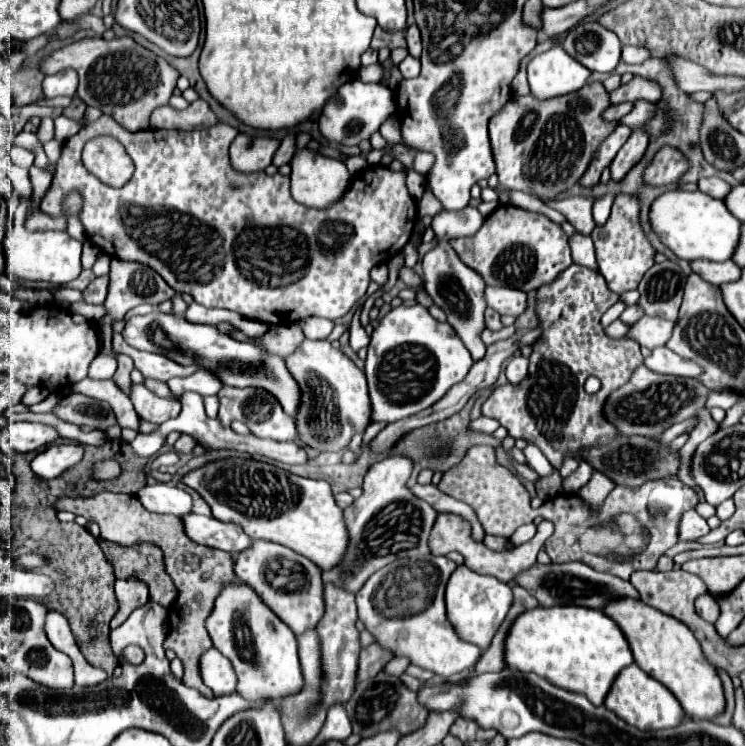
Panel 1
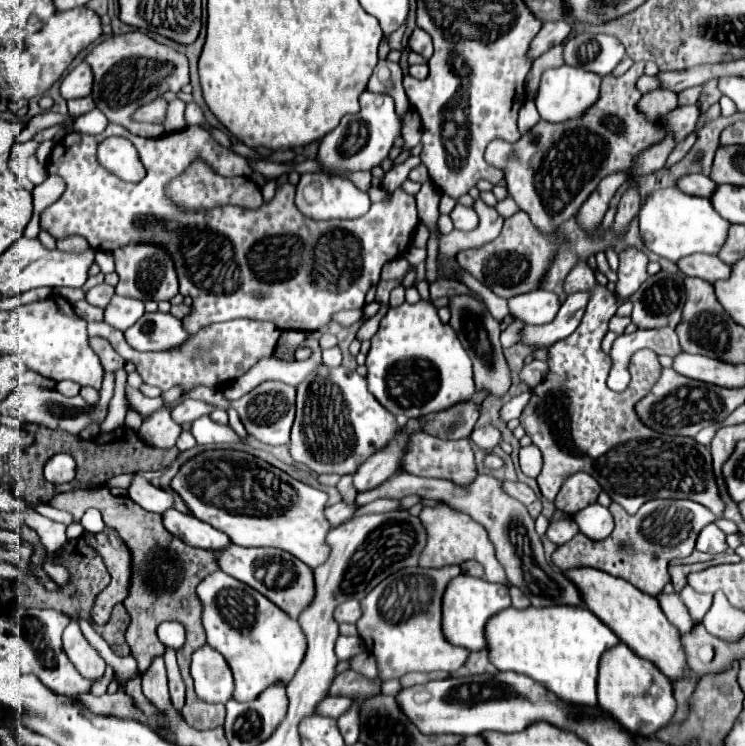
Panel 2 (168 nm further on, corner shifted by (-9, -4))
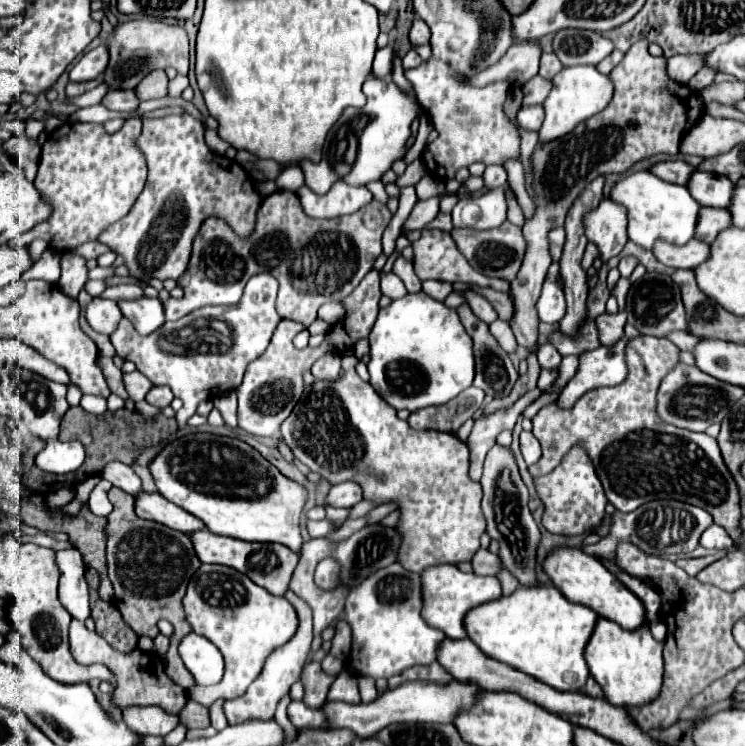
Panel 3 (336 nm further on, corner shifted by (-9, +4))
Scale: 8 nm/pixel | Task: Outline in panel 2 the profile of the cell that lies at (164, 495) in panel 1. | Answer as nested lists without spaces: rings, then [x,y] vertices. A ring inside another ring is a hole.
[[[140,475],[134,477],[134,481],[128,489],[128,495],[140,507],[144,507],[146,511],[152,511],[152,513],[164,513],[164,511],[174,507],[174,495],[170,491],[154,487],[152,483],[148,483]]]

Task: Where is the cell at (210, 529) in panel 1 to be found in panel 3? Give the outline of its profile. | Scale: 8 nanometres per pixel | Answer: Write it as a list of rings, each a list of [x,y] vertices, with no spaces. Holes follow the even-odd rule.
[[[142,491],[142,495],[136,495],[134,509],[136,509],[138,517],[162,523],[162,525],[172,527],[182,533],[192,533],[192,531],[204,529],[204,525],[202,525],[202,521],[198,521],[198,517],[194,517],[188,511],[180,509],[178,505],[170,503],[160,493]]]

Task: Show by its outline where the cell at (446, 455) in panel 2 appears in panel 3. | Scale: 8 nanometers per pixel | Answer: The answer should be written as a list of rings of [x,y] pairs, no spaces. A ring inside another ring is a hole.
[[[348,371],[334,383],[316,381],[304,389],[302,399],[282,423],[282,437],[292,449],[294,457],[310,471],[316,471],[330,485],[342,481],[358,481],[364,499],[382,505],[396,503],[400,509],[398,533],[402,535],[402,547],[398,551],[398,563],[408,571],[424,571],[432,565],[470,561],[480,547],[480,535],[486,531],[482,515],[482,487],[468,477],[468,447],[452,433],[442,431],[416,431],[396,417],[396,411],[374,391],[374,387],[358,377],[356,371]]]

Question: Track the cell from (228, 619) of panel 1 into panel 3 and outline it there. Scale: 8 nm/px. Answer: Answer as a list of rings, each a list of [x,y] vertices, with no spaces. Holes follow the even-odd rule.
[[[200,565],[188,583],[182,605],[192,631],[212,641],[226,661],[226,673],[218,685],[193,685],[188,689],[190,699],[206,707],[210,707],[216,699],[234,699],[242,695],[260,675],[266,657],[276,647],[288,643],[298,629],[298,615],[290,601],[270,595],[266,589],[252,583],[246,575],[226,565]]]

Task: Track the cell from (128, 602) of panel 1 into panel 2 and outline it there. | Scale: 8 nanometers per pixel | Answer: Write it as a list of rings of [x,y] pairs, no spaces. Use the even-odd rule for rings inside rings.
[[[108,487],[76,489],[76,491],[60,493],[50,501],[50,505],[54,505],[54,507],[56,507],[56,503],[64,503],[64,505],[60,505],[60,509],[64,509],[68,513],[84,513],[90,507],[98,509],[104,517],[106,527],[116,529],[118,535],[126,541],[126,545],[132,551],[132,567],[134,567],[132,591],[124,599],[124,605],[130,615],[130,623],[126,627],[126,641],[128,641],[134,657],[138,659],[140,669],[148,671],[152,661],[156,657],[164,655],[164,651],[166,651],[166,647],[160,643],[160,639],[156,635],[156,627],[166,619],[184,623],[186,643],[178,651],[178,665],[180,665],[182,677],[186,681],[188,701],[182,709],[182,715],[186,717],[186,723],[196,729],[220,727],[224,723],[224,705],[202,703],[202,699],[198,699],[194,695],[194,685],[190,679],[190,655],[206,643],[206,633],[202,627],[202,601],[196,595],[196,587],[206,575],[220,569],[218,561],[216,561],[216,553],[186,545],[182,539],[178,539],[178,537],[170,535],[170,531],[166,531],[166,527],[162,523],[162,515],[150,513],[150,511],[138,507],[138,503],[134,503],[130,497],[112,495]]]

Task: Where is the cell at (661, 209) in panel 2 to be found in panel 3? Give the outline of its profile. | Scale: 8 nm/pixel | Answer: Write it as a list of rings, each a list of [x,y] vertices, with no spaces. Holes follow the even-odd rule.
[[[638,171],[622,177],[610,191],[610,199],[626,207],[628,215],[628,239],[636,245],[650,249],[656,239],[682,245],[694,237],[694,227],[698,219],[700,205],[694,203],[684,185],[674,185],[658,179],[650,171]]]

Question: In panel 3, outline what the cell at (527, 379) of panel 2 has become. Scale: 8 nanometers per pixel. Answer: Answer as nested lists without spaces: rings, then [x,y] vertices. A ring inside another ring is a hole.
[[[544,343],[538,349],[538,361],[540,361],[540,367],[556,369],[560,365],[560,361],[562,361],[562,355],[558,353],[558,349],[552,343]]]

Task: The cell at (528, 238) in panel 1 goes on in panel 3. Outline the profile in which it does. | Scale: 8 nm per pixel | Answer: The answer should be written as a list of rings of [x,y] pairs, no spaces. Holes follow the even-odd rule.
[[[504,221],[500,227],[496,229],[488,229],[488,231],[478,231],[478,229],[452,229],[450,237],[454,239],[456,247],[460,249],[460,253],[466,257],[466,261],[482,275],[486,277],[500,277],[506,281],[512,281],[514,275],[518,273],[520,265],[522,265],[522,257],[526,251],[526,243],[522,237],[522,229],[512,225],[510,221]]]

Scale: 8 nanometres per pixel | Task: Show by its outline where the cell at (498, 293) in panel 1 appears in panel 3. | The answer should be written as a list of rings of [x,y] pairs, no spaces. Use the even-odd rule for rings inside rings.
[[[553,261],[548,269],[548,279],[542,287],[542,295],[536,303],[536,309],[538,309],[538,315],[540,315],[540,321],[544,323],[560,323],[562,315],[566,315],[566,301],[564,301],[564,291],[560,289],[560,285],[556,283],[556,275],[559,275],[560,266],[559,263]]]

